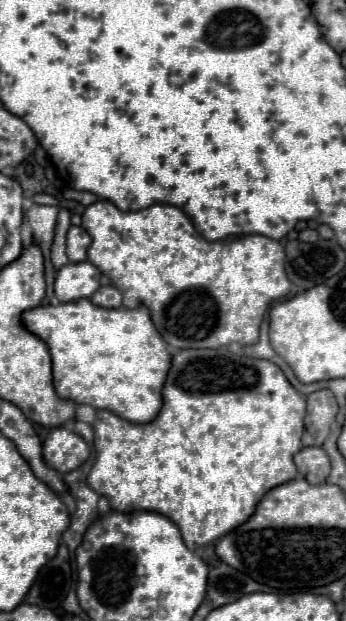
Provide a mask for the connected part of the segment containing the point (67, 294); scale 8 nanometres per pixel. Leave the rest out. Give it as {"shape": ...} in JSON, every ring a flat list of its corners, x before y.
{"shape":[[68,263,64,269,58,269,56,281,54,281,54,295,58,301,76,301,82,297,90,297,98,287,100,271,90,263]]}

